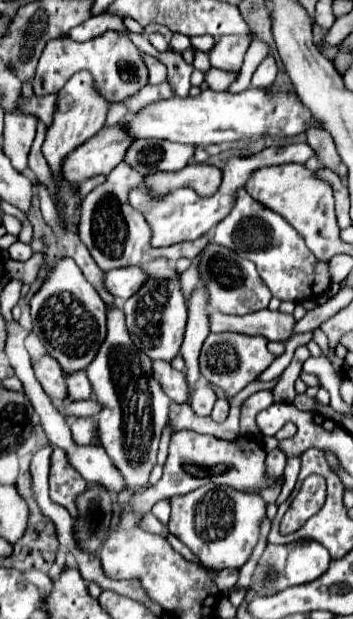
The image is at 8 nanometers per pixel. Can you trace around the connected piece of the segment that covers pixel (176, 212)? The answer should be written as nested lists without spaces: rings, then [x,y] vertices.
[[[292,143],[292,145],[284,145],[284,147],[268,147],[252,157],[232,157],[226,163],[226,173],[222,179],[222,185],[218,189],[218,193],[214,197],[202,199],[194,189],[188,187],[180,187],[170,191],[168,195],[162,197],[154,197],[150,193],[150,189],[134,189],[130,193],[130,205],[134,205],[134,209],[140,209],[152,229],[152,247],[168,247],[174,243],[182,243],[182,241],[192,241],[198,239],[206,233],[210,233],[218,221],[222,221],[226,217],[226,213],[230,213],[230,209],[234,207],[234,189],[244,187],[250,173],[262,165],[280,165],[280,163],[306,163],[310,157],[314,157],[314,149],[308,143]]]

